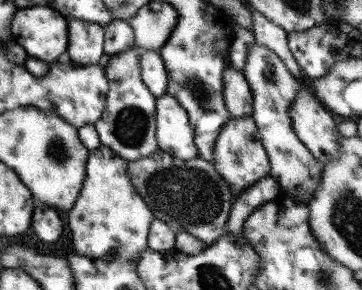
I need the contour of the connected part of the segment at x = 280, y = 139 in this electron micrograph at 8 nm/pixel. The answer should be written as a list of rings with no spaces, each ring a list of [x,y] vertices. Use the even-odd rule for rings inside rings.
[[[255,42],[245,53],[242,75],[245,77],[252,94],[251,117],[254,120],[261,146],[266,150],[270,164],[268,175],[276,180],[284,197],[306,196],[314,194],[320,183],[323,165],[303,146],[293,130],[289,111],[295,95],[300,88],[300,81],[293,78],[283,61],[271,50]]]

